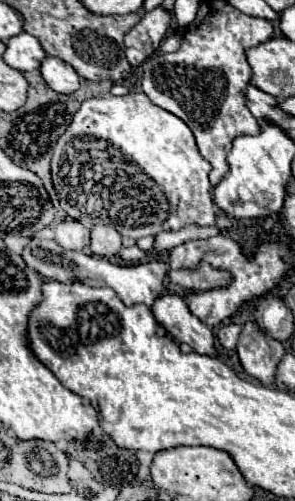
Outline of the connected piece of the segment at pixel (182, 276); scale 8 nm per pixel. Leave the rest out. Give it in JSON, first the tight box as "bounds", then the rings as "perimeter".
{"bounds":[168,261,232,289],"perimeter":[[[200,261],[196,269],[172,269],[168,271],[168,279],[172,285],[180,285],[182,289],[206,289],[206,287],[224,287],[232,281],[232,275],[224,269],[216,269],[206,261]]]}

